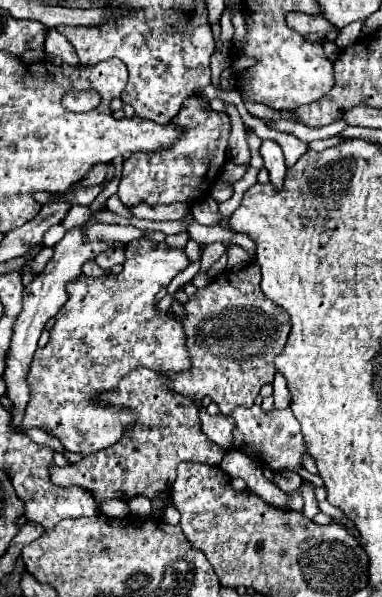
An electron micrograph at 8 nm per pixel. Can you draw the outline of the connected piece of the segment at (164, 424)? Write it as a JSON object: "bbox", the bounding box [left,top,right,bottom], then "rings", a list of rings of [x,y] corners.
{"bbox":[51,368,225,502],"rings":[[[137,368],[129,372],[125,380],[119,382],[119,388],[115,392],[101,396],[101,402],[113,406],[131,406],[133,410],[137,410],[139,416],[143,404],[143,422],[137,422],[137,426],[129,434],[125,434],[121,442],[91,452],[81,462],[69,464],[65,468],[53,466],[51,478],[55,484],[77,484],[81,488],[87,488],[91,490],[97,502],[109,498],[127,500],[137,494],[153,498],[157,492],[169,492],[175,478],[175,470],[183,460],[219,466],[221,458],[225,456],[225,450],[203,434],[197,416],[197,406],[193,404],[193,400],[171,390],[167,374],[149,368]]]}

